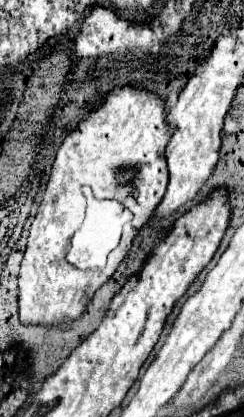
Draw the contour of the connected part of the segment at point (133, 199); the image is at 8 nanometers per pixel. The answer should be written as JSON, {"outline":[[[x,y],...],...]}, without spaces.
{"outline":[[[126,85],[114,87],[80,119],[76,129],[64,137],[52,163],[42,203],[32,221],[18,273],[20,319],[24,323],[60,323],[78,319],[94,291],[112,277],[132,247],[132,241],[152,219],[156,205],[166,193],[168,169],[164,149],[170,135],[172,127],[166,121],[164,99],[144,87]]]}

